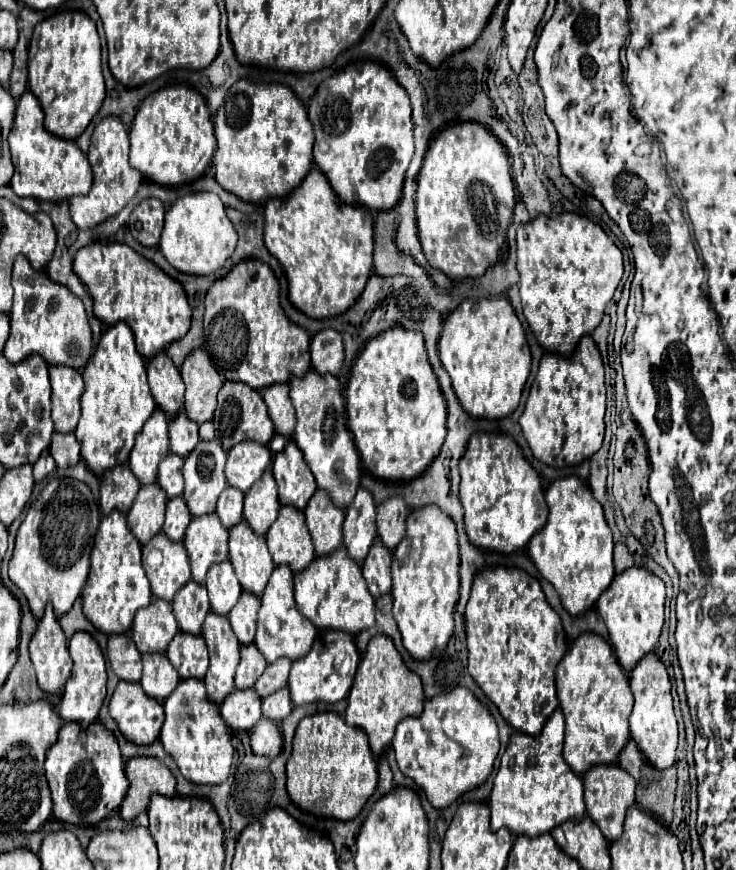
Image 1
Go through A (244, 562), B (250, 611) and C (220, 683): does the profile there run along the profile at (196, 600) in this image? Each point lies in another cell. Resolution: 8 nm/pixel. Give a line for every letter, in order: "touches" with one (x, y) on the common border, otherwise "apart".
A: apart
B: apart
C: touches (203, 622)

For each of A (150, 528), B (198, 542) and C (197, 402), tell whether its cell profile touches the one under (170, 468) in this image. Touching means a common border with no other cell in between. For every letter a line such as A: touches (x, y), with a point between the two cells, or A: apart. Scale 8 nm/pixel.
A: touches (162, 488)
B: apart
C: apart

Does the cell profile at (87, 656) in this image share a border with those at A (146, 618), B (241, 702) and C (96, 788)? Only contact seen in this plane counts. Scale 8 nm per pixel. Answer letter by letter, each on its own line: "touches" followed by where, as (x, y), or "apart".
A: apart
B: apart
C: touches (80, 724)

